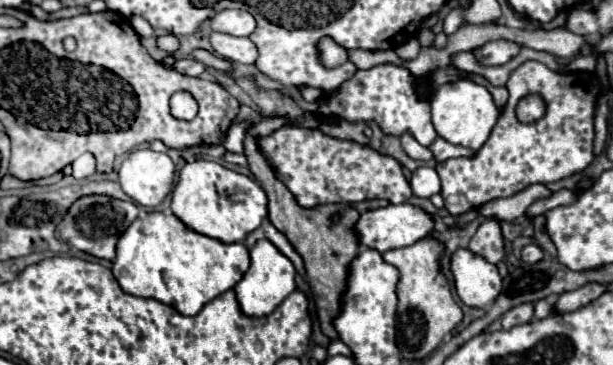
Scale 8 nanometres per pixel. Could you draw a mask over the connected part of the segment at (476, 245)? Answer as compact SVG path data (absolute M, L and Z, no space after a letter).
M487 217L469 243L471 251L483 255L491 263L499 263L505 257L505 245L501 235L501 221L497 217Z

